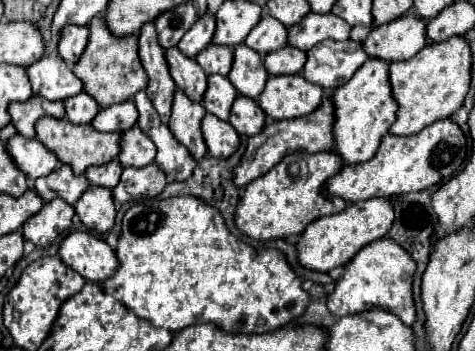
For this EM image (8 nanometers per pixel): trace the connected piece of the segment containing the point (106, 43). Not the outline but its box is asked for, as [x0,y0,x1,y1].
[74,17,148,107]

